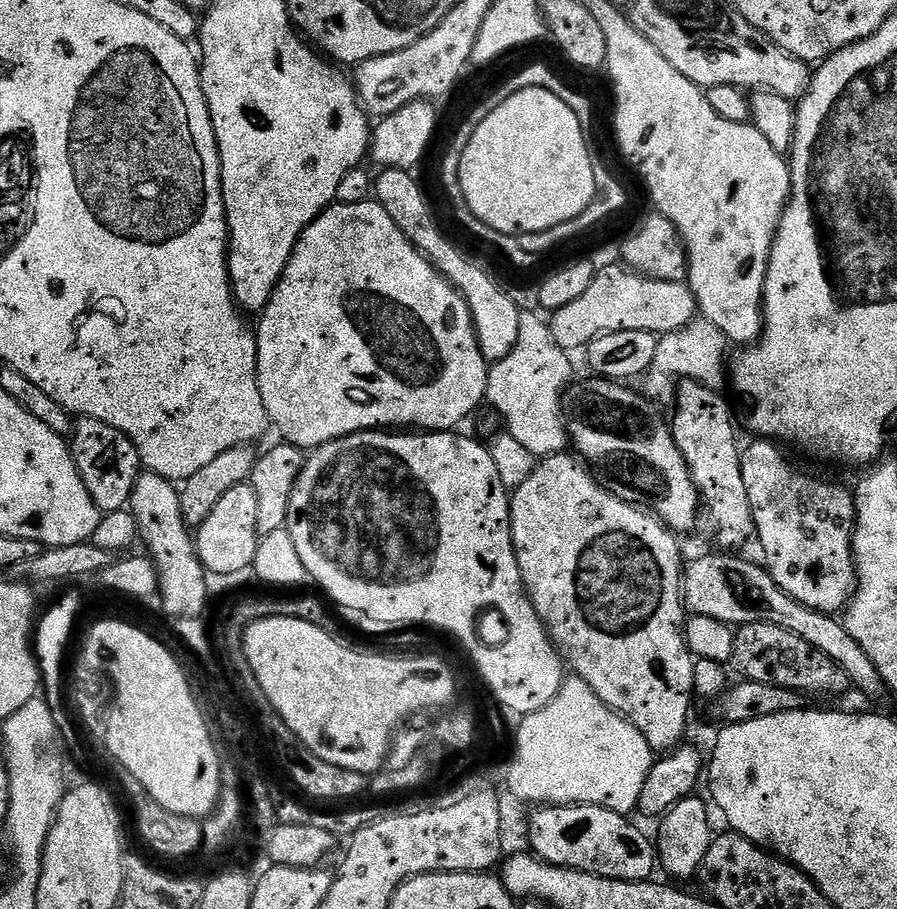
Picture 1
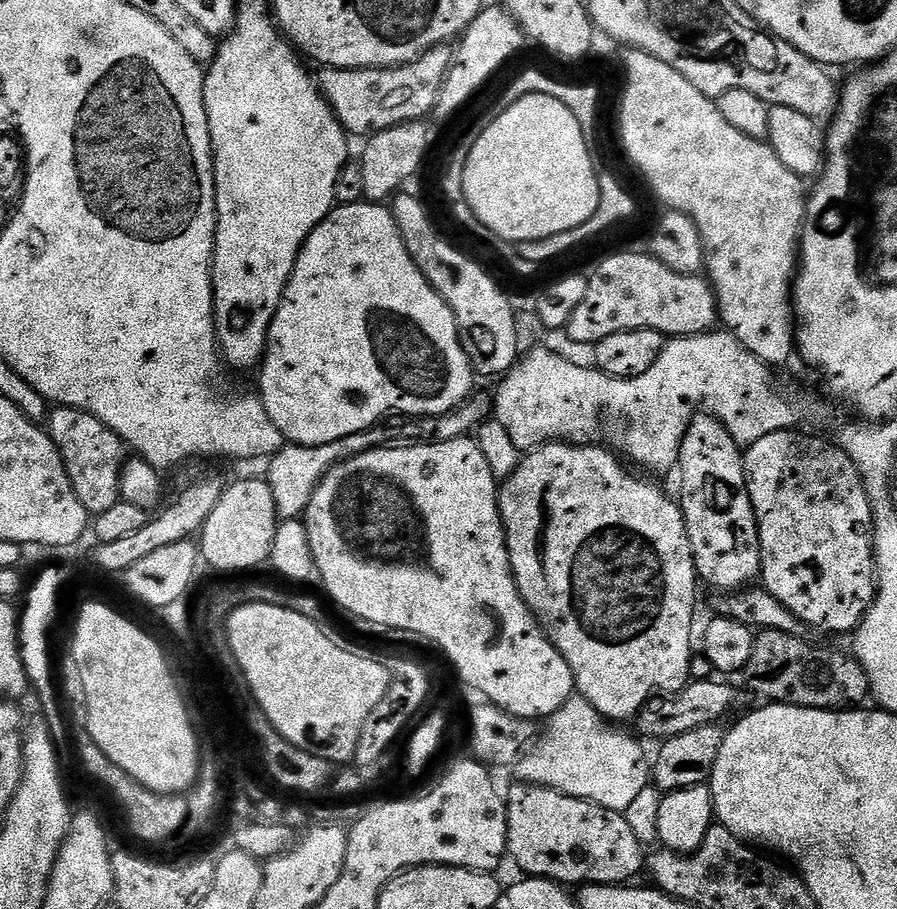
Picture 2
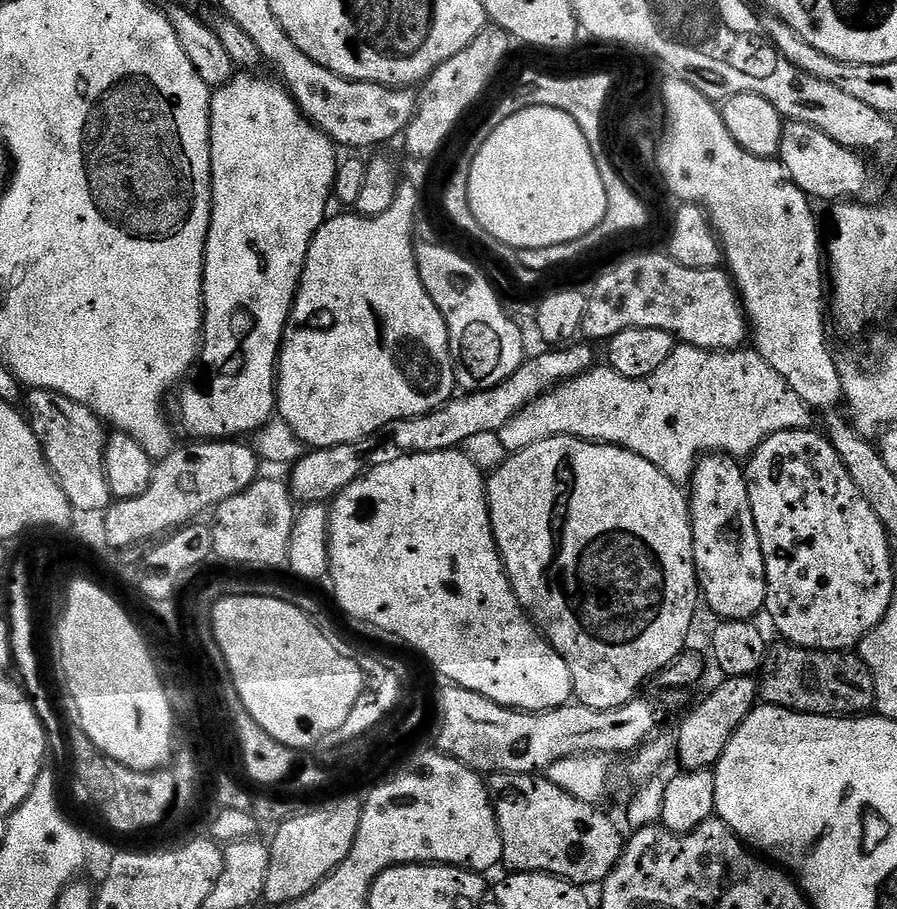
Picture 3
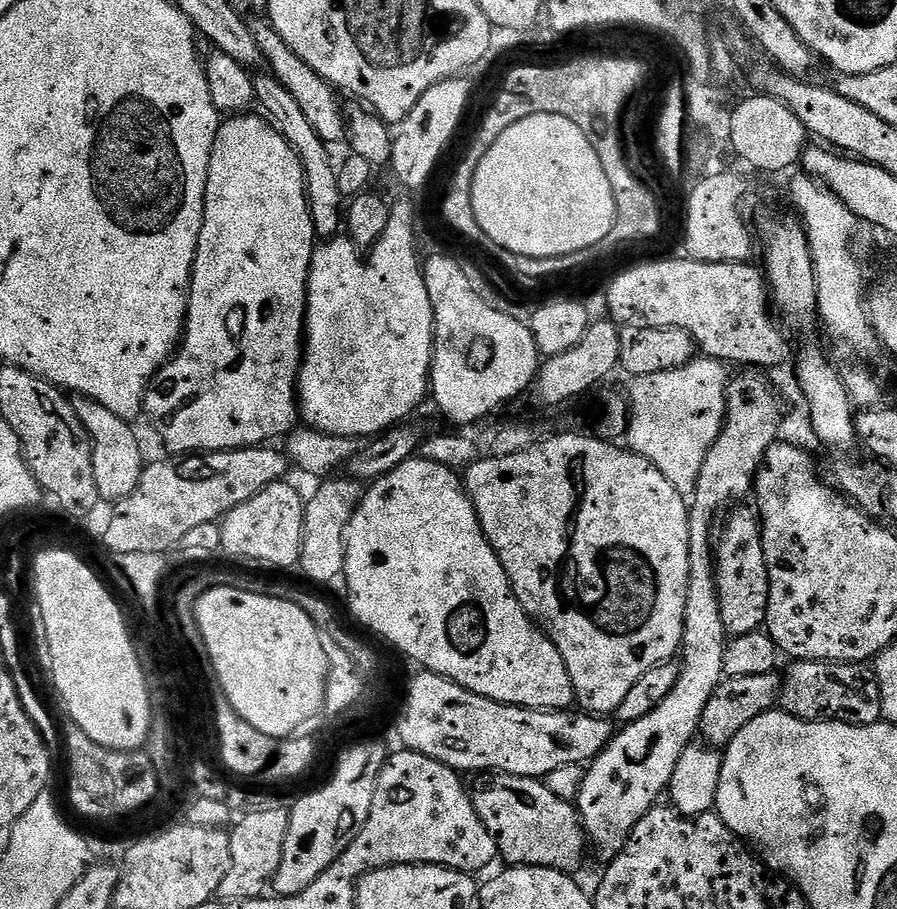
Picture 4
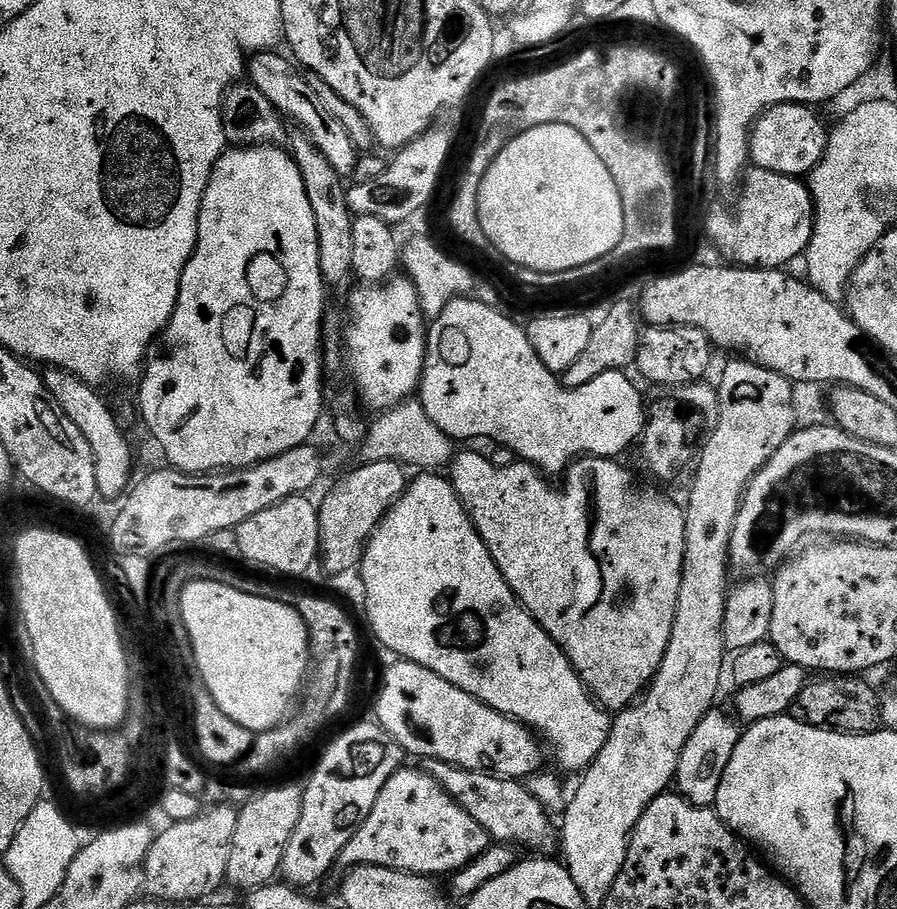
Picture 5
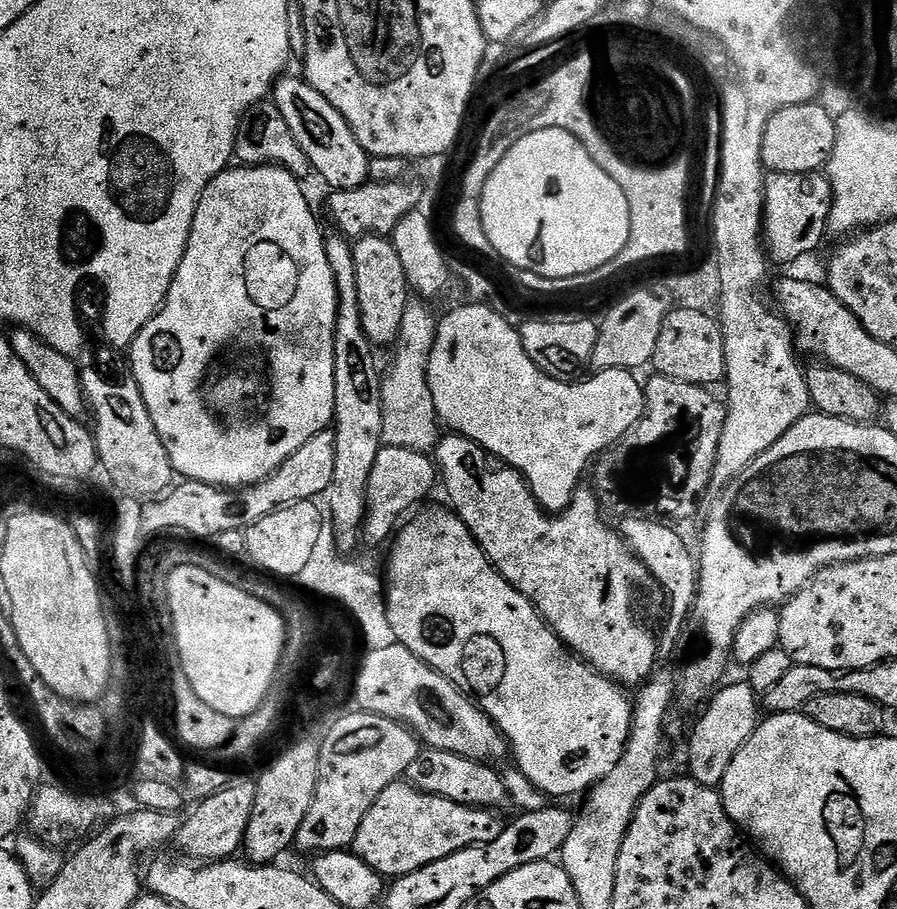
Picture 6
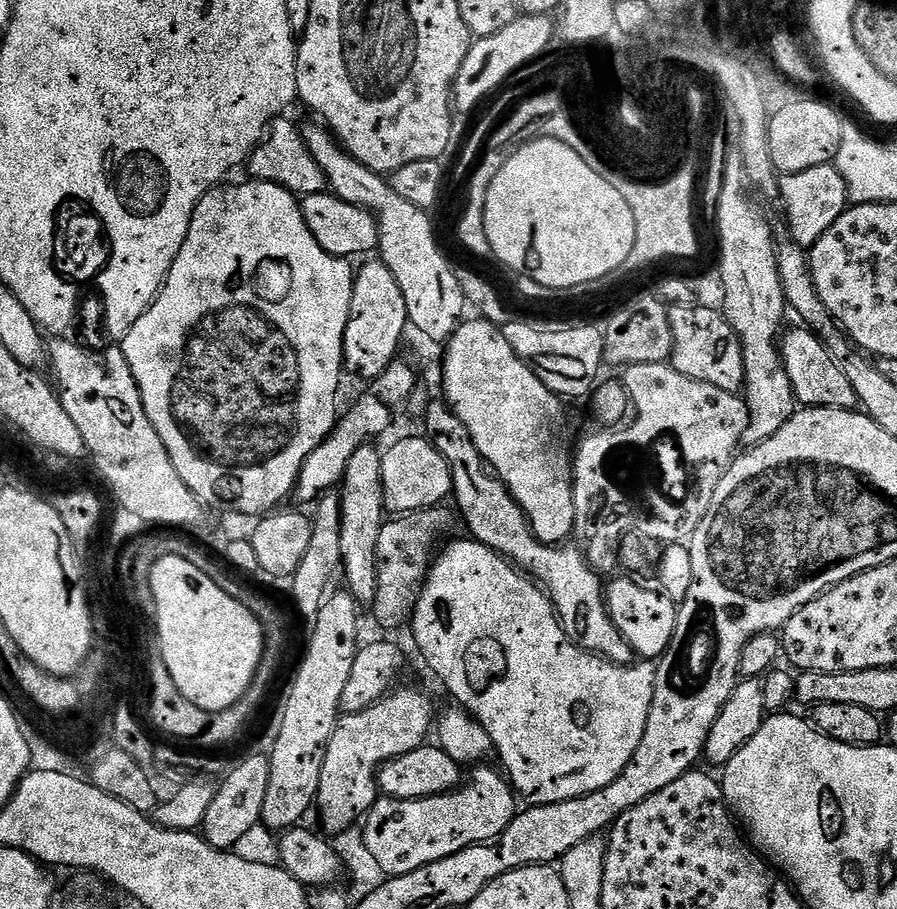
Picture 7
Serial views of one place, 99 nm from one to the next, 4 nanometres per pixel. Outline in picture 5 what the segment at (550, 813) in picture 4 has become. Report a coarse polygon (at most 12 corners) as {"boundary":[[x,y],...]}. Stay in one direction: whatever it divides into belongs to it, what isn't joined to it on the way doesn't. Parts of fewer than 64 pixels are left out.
{"boundary":[[422,768],[493,841],[548,854],[553,817],[521,781]]}

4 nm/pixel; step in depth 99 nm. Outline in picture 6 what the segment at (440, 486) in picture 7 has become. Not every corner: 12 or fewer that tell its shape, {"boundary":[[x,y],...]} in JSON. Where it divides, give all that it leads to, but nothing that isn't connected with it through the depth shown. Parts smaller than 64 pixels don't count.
{"boundary":[[381,448],[363,543],[380,544],[437,487],[431,455]]}

